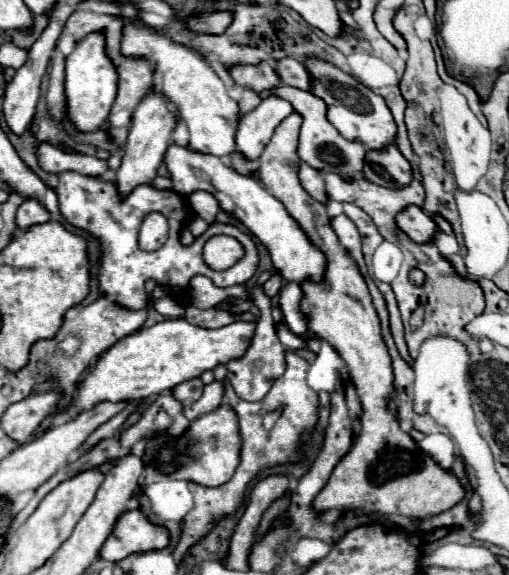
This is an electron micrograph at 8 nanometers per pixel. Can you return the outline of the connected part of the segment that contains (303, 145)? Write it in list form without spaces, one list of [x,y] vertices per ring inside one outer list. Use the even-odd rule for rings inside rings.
[[[276,85],[274,89],[262,91],[258,93],[260,99],[266,99],[270,95],[286,99],[294,113],[298,113],[302,117],[302,127],[300,127],[300,137],[298,137],[298,155],[300,159],[304,159],[304,163],[308,163],[310,167],[318,169],[318,171],[336,171],[338,175],[344,175],[344,179],[354,177],[356,173],[362,171],[364,165],[364,145],[362,143],[354,143],[346,137],[342,137],[336,127],[332,127],[332,123],[328,123],[326,115],[324,115],[324,103],[320,103],[320,99],[316,99],[314,95],[308,95],[308,91],[296,91],[296,87],[284,87],[284,85]]]

